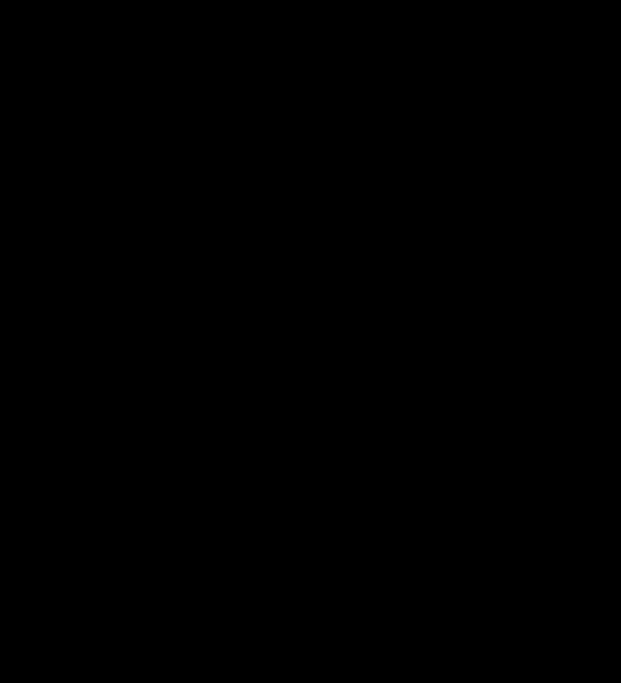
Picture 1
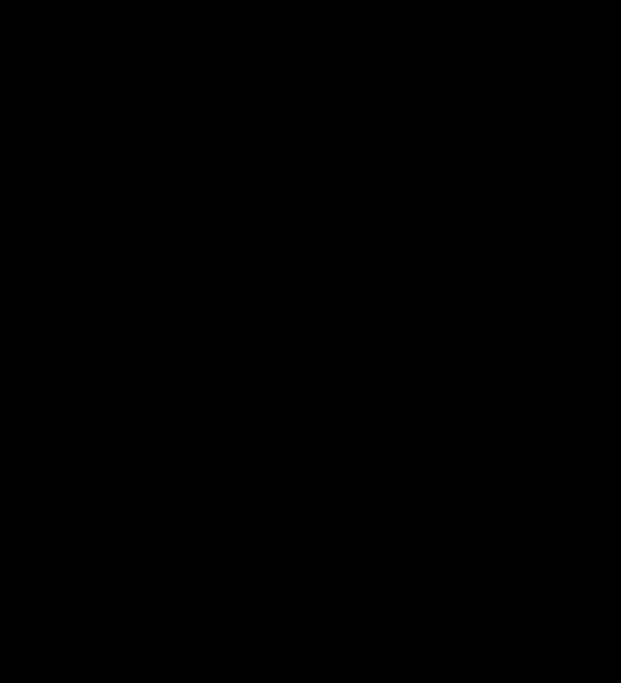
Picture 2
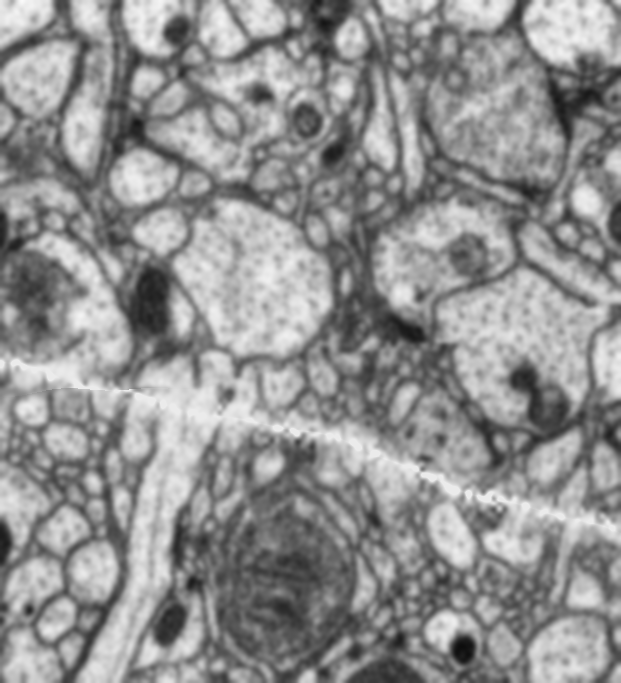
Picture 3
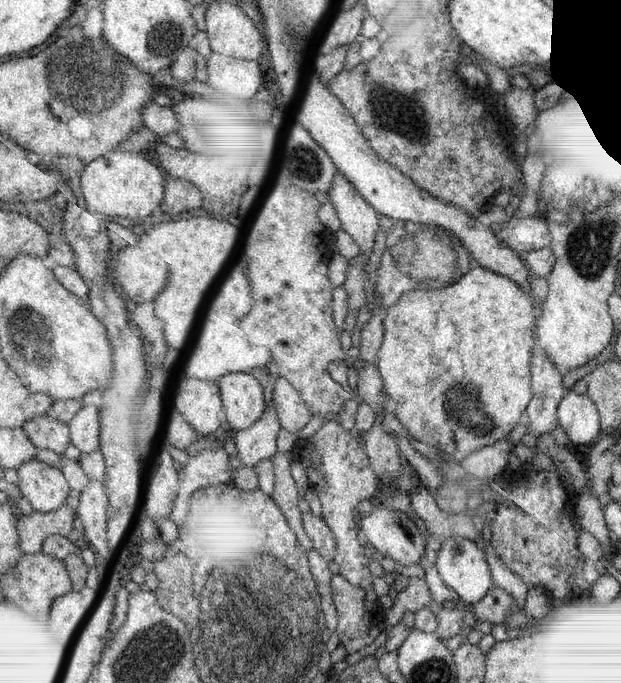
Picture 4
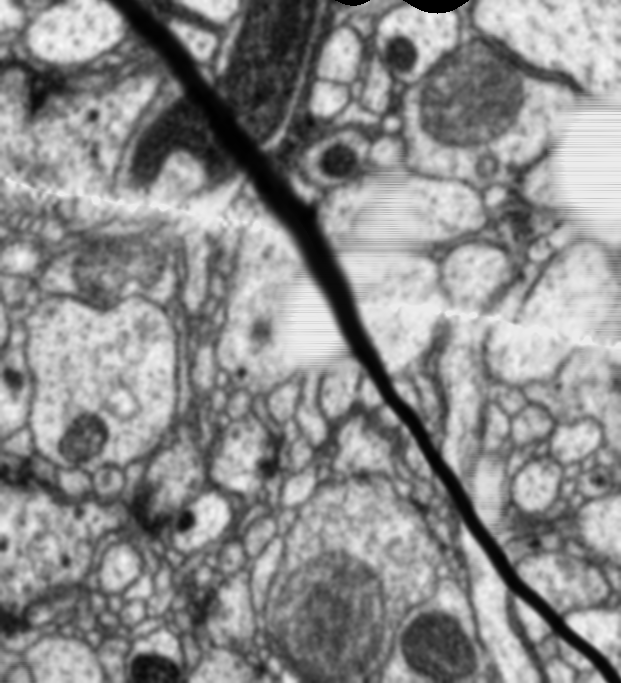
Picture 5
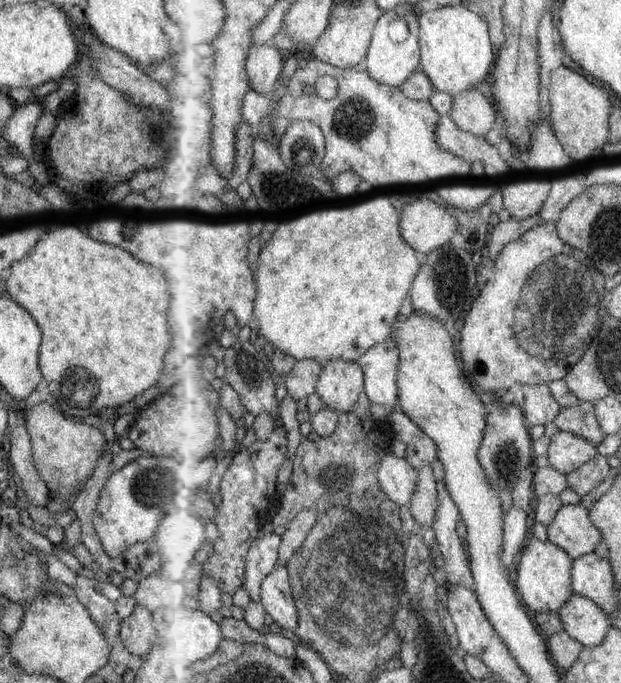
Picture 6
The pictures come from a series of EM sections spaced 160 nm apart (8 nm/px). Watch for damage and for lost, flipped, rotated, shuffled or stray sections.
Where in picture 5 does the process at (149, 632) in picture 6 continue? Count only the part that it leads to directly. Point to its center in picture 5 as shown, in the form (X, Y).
(112, 651)

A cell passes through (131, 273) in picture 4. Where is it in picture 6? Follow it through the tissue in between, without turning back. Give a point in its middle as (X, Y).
(423, 225)

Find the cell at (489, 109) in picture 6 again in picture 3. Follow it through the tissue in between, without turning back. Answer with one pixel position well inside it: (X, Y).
(146, 81)

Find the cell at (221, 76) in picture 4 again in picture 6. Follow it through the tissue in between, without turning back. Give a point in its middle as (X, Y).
(392, 54)

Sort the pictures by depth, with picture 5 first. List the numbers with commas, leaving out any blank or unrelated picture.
5, 4, 3, 6

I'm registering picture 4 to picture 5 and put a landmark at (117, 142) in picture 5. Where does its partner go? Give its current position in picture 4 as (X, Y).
(454, 127)

